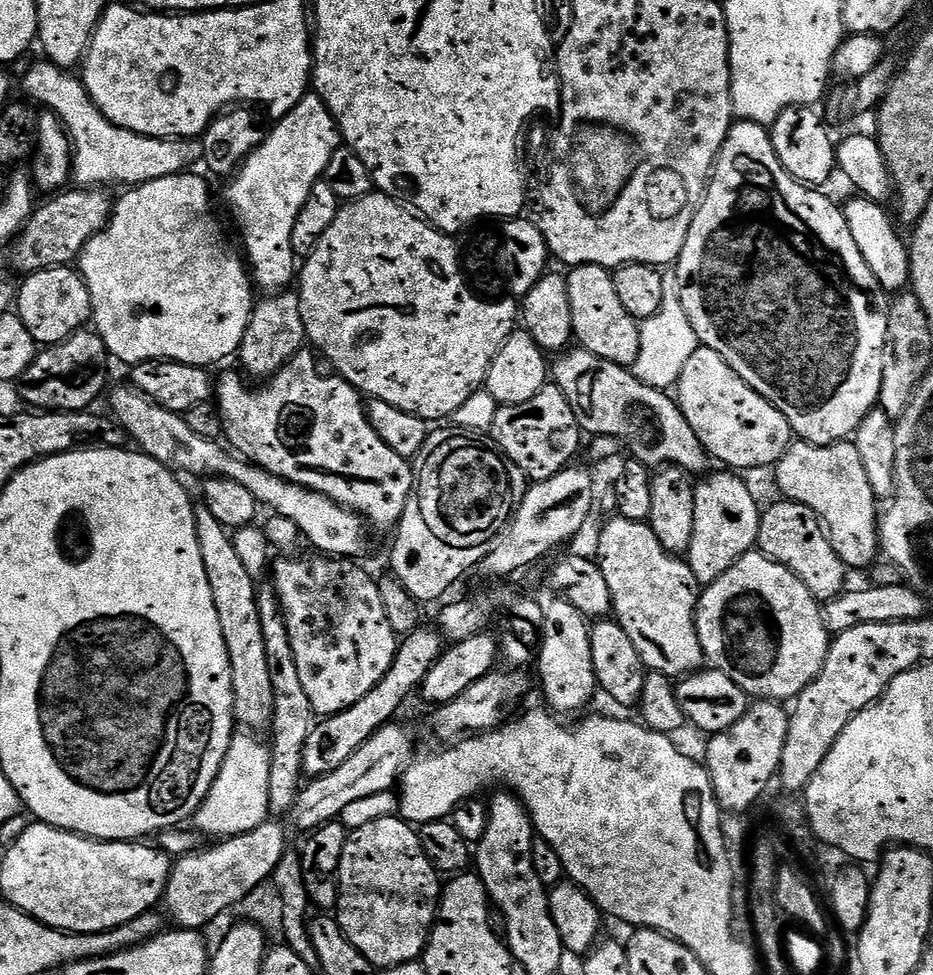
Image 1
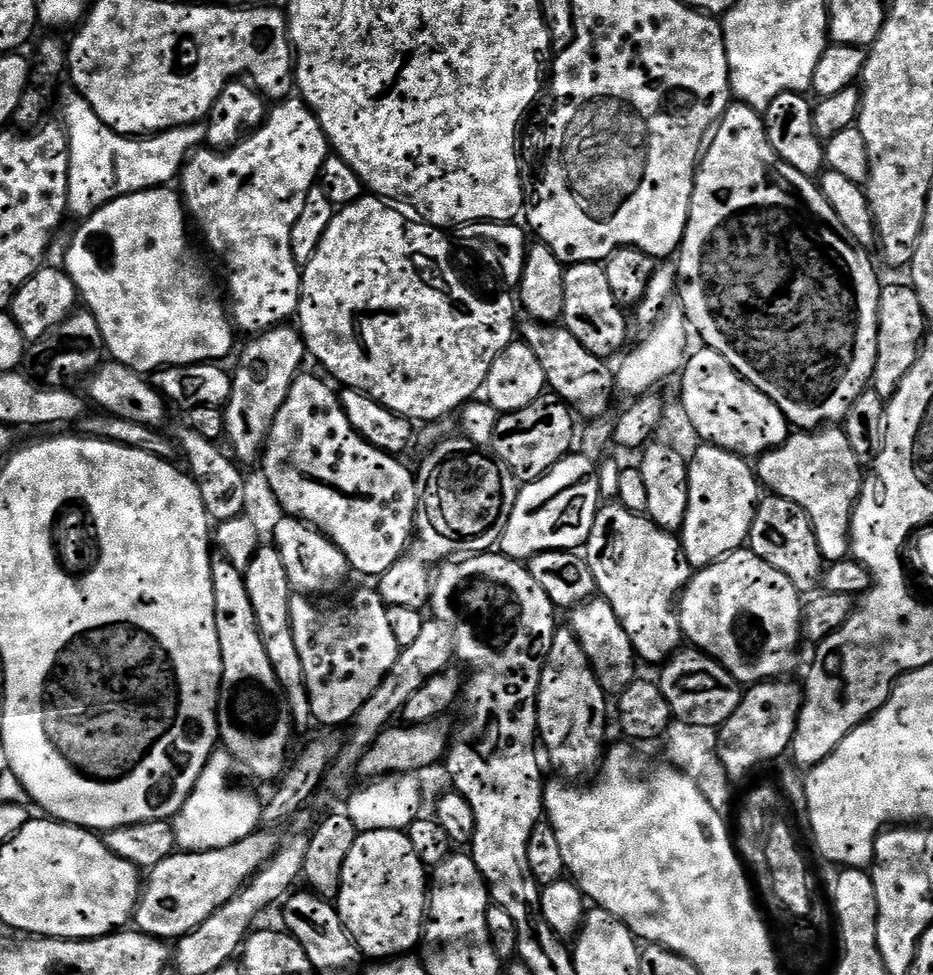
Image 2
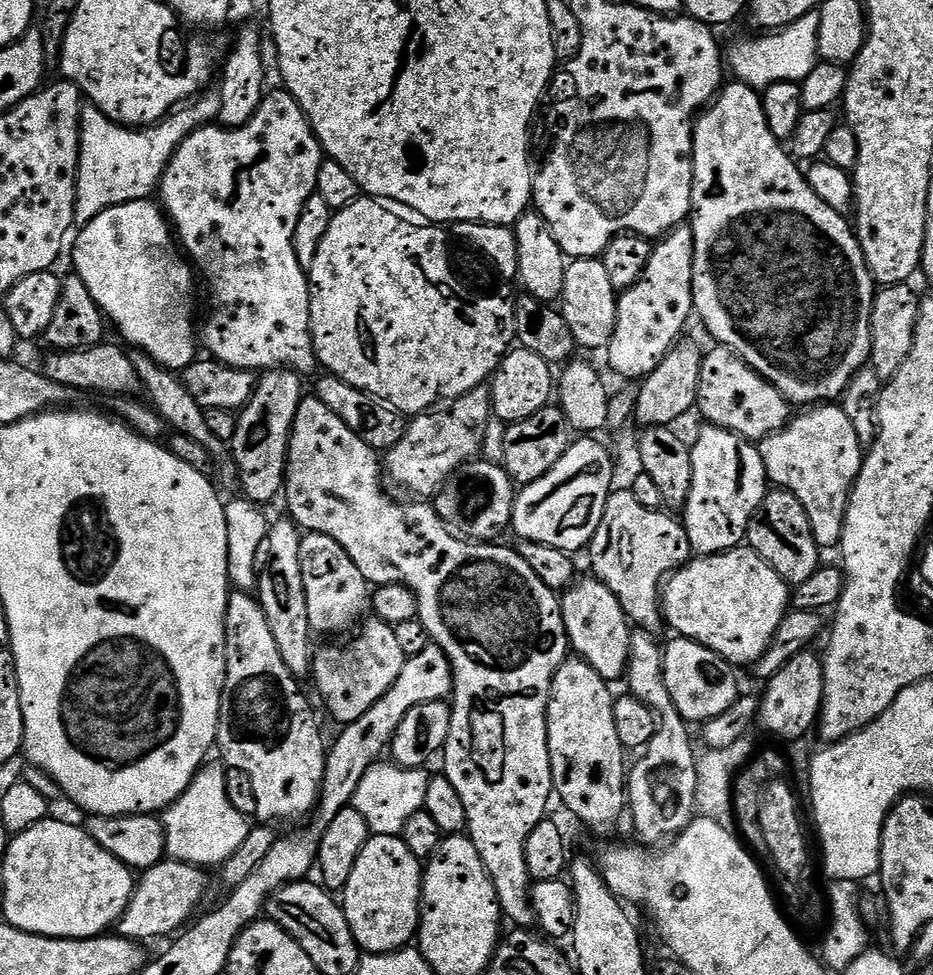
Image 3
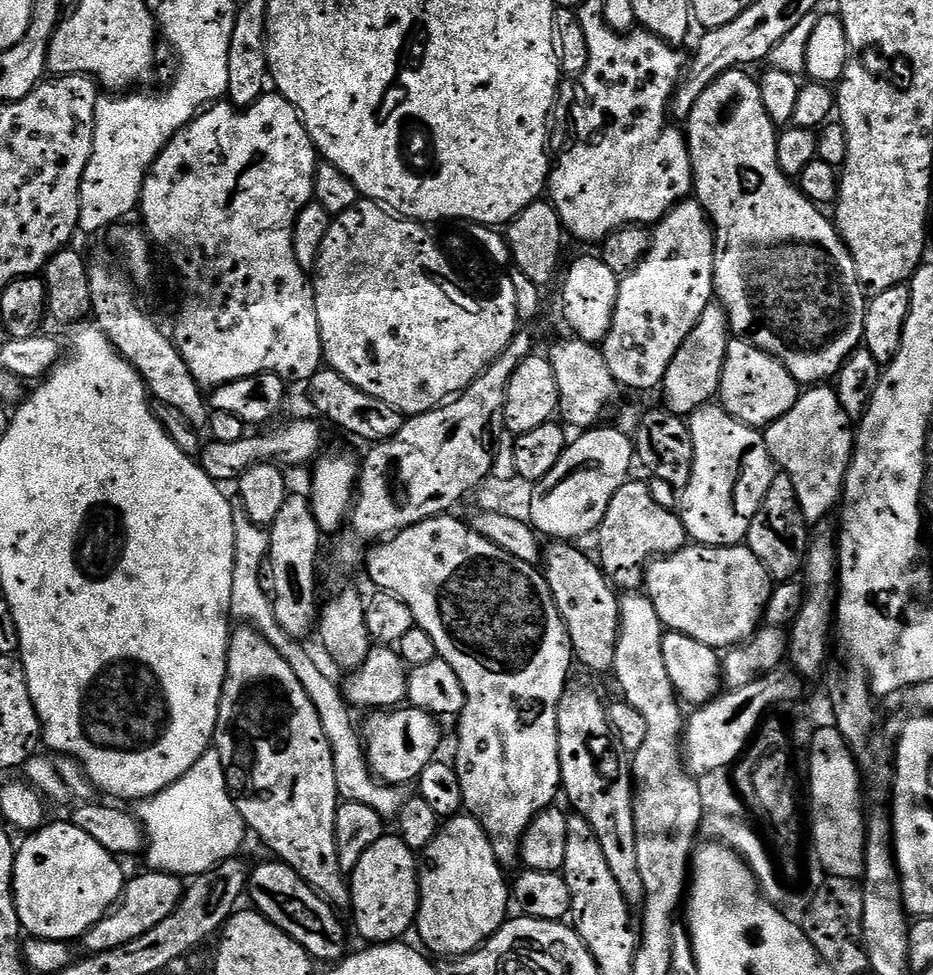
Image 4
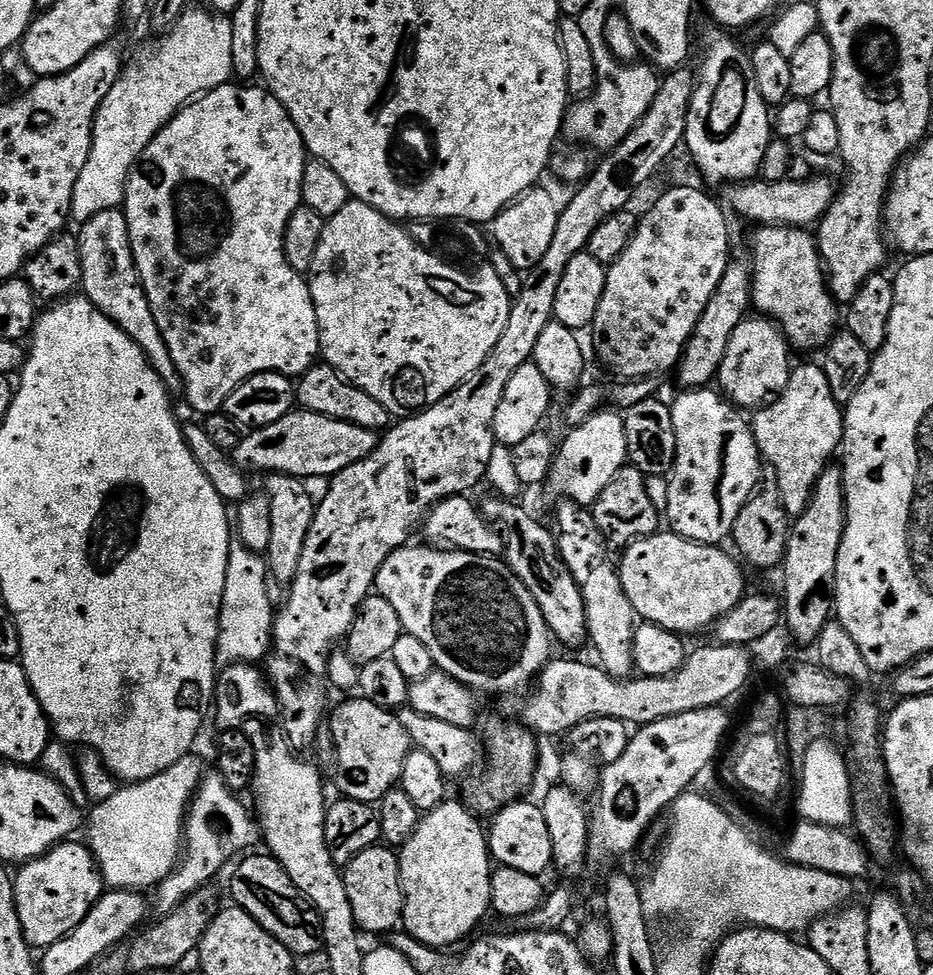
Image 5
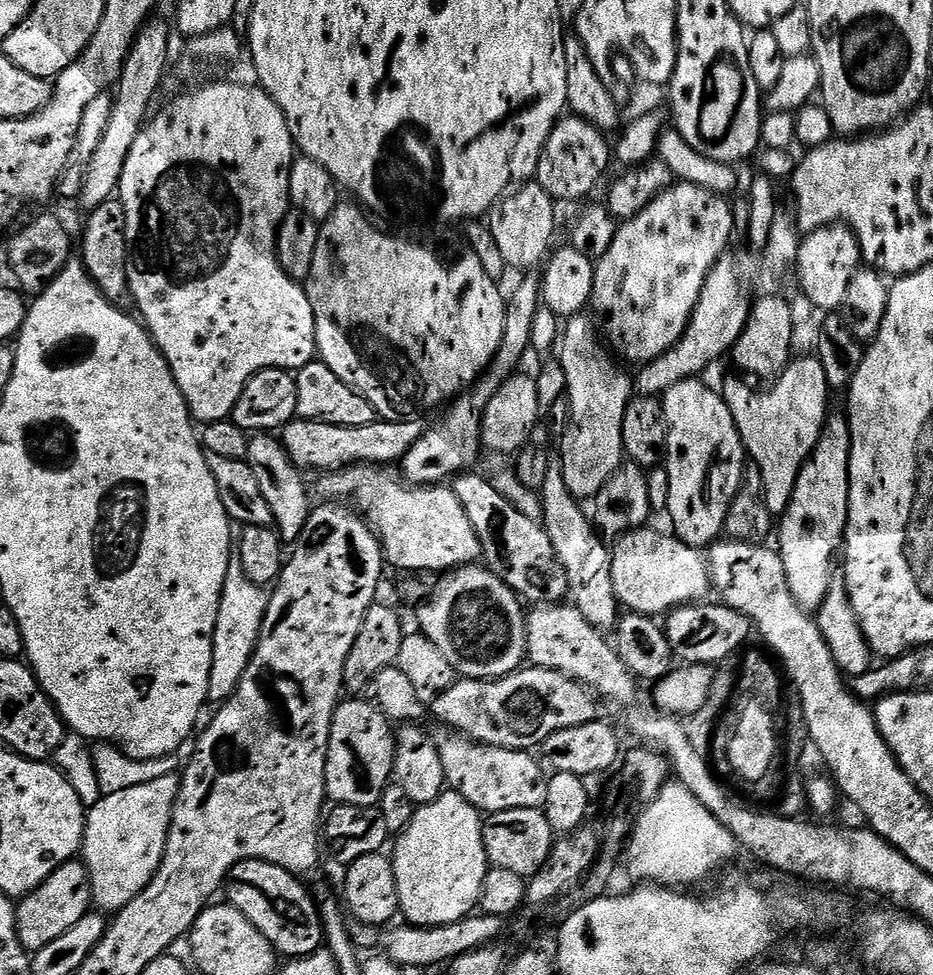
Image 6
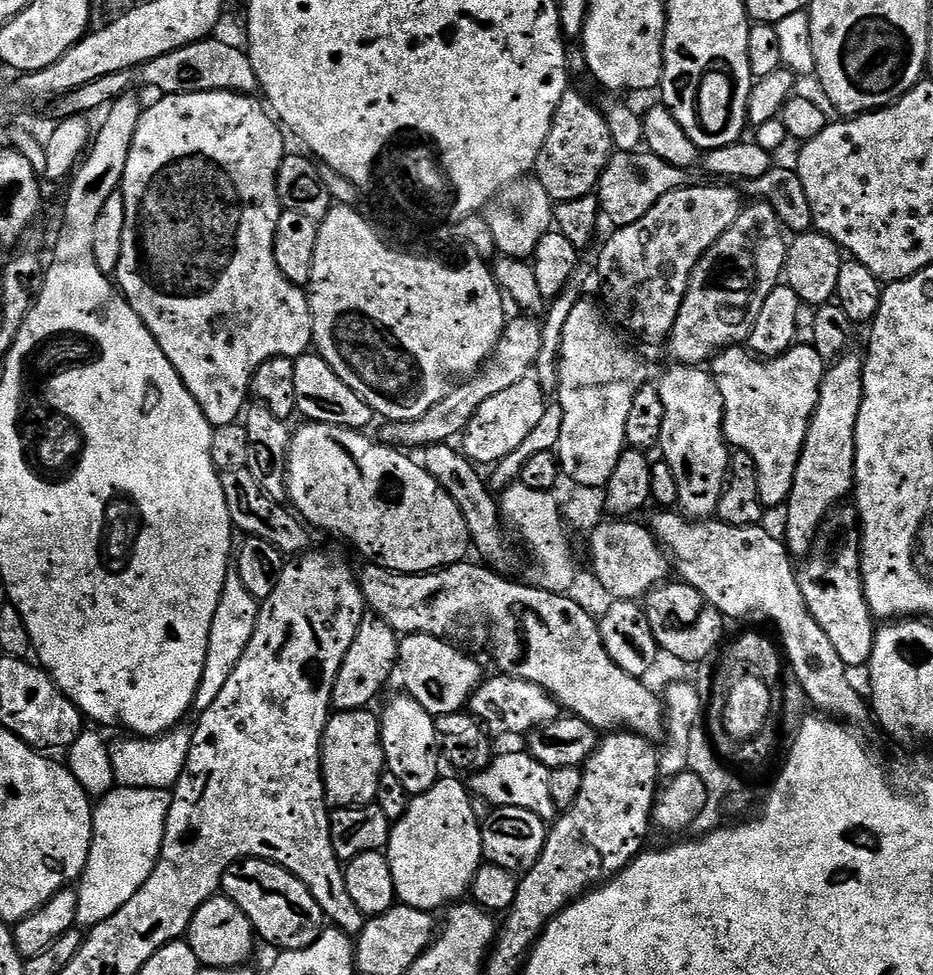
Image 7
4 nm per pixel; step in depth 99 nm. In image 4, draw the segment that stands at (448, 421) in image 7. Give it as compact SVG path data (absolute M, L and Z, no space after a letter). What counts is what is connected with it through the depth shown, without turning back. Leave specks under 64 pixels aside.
M292 420L289 424L282 425L281 428L271 428L264 430L269 430L269 432L264 432L261 436L245 434L238 442L218 442L209 439L198 453L200 468L214 481L236 482L239 481L243 472L250 470L255 464L285 466L284 464L309 463L308 465L311 465L321 455L320 443L323 442L324 436L314 421Z

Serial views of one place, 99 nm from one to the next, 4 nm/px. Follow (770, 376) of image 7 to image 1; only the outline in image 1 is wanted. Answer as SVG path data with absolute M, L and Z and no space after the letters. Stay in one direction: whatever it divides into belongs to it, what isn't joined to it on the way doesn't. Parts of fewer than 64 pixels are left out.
M793 443L791 448L785 450L784 457L775 464L775 472L776 484L780 487L779 495L785 500L793 500L810 510L814 510L814 514L820 519L820 523L824 525L828 540L834 546L838 558L842 558L845 569L863 568L864 570L876 563L882 552L878 531L878 511L876 512L878 499L870 486L870 479L867 478L862 458L859 456L854 443Z

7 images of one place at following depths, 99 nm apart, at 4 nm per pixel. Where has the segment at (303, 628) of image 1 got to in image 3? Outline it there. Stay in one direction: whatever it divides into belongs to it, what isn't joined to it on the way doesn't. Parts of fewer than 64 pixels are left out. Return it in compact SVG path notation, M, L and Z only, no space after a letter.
M367 620L359 625L360 633L353 640L317 647L312 658L310 676L316 679L316 692L340 726L361 720L371 710L394 686L406 659L402 646L398 646L395 627L384 620Z

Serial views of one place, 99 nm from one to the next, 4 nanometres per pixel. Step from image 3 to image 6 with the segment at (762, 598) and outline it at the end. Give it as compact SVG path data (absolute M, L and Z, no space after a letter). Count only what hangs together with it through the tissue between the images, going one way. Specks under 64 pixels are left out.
M652 526L638 528L624 533L611 549L614 594L629 613L660 618L683 604L703 601L712 588L705 553L665 532L655 532Z

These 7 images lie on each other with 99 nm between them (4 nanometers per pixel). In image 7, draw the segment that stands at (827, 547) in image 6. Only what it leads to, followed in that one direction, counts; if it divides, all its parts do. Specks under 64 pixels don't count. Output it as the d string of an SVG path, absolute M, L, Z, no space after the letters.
M848 350L827 365L816 409L806 430L804 449L798 458L798 470L794 470L794 486L788 495L788 503L783 509L785 512L782 536L793 557L807 557L824 517L843 501L840 499L847 492L849 495L853 491L856 482L856 427L858 426L858 410L862 410L863 397L864 356L854 350Z

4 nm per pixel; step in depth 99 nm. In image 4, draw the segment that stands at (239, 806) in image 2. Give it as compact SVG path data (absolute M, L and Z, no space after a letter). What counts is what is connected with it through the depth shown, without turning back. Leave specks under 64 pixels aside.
M219 751L204 752L202 758L198 758L198 762L194 762L194 766L190 766L190 770L178 778L178 782L135 805L134 815L144 826L149 869L169 872L171 876L191 878L202 875L224 860L233 859L239 853L236 851L244 844L246 825L240 816L237 801L232 801L232 796L228 793L228 776L224 773L223 759L225 757Z

